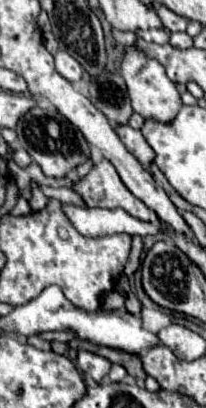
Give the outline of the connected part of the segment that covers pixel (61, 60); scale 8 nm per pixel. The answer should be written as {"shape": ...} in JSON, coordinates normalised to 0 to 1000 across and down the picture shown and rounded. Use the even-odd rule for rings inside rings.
{"shape":[[[286,123],[267,132],[267,167],[335,201],[383,201],[393,196],[393,181],[403,181],[393,157],[345,132],[325,132],[325,127],[296,127]]]}

